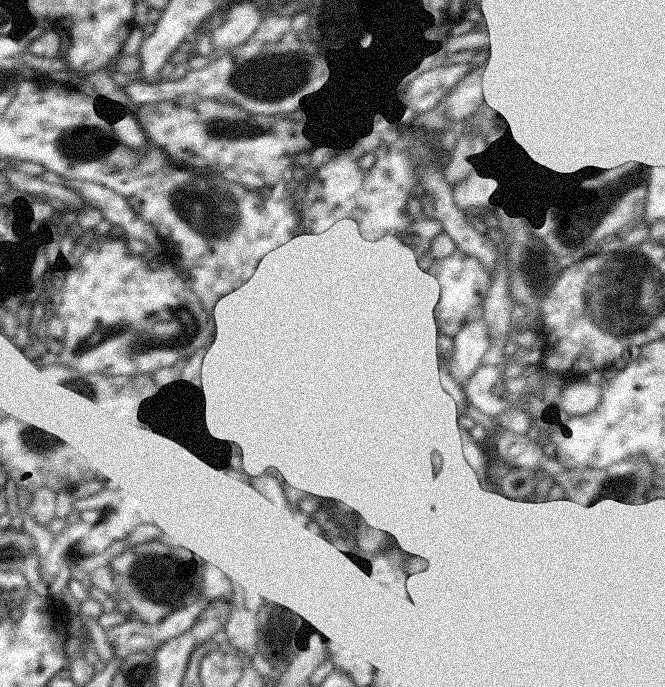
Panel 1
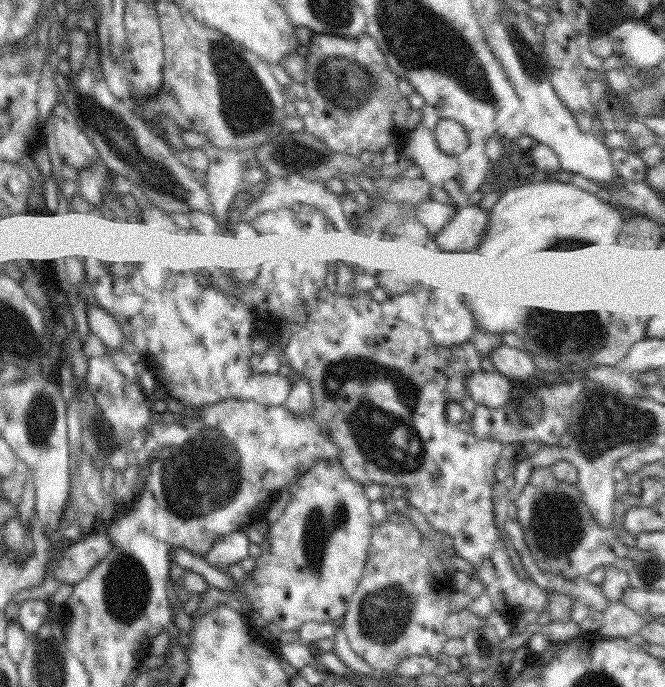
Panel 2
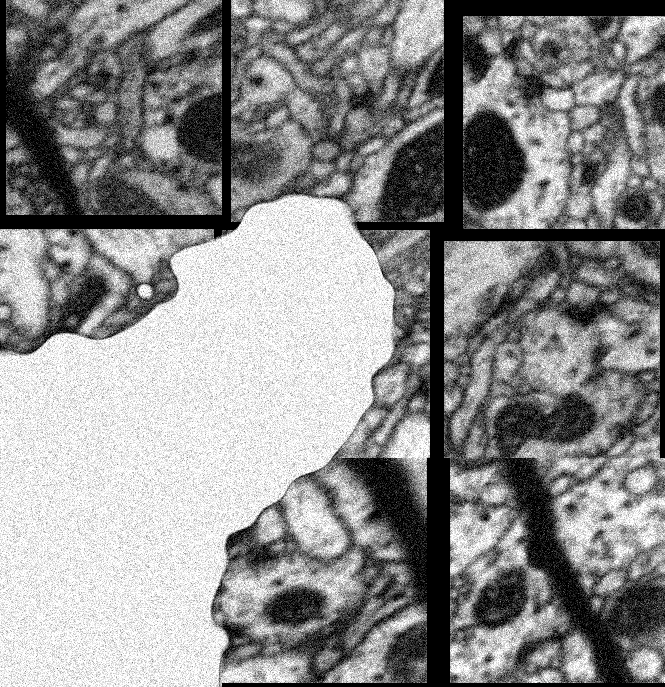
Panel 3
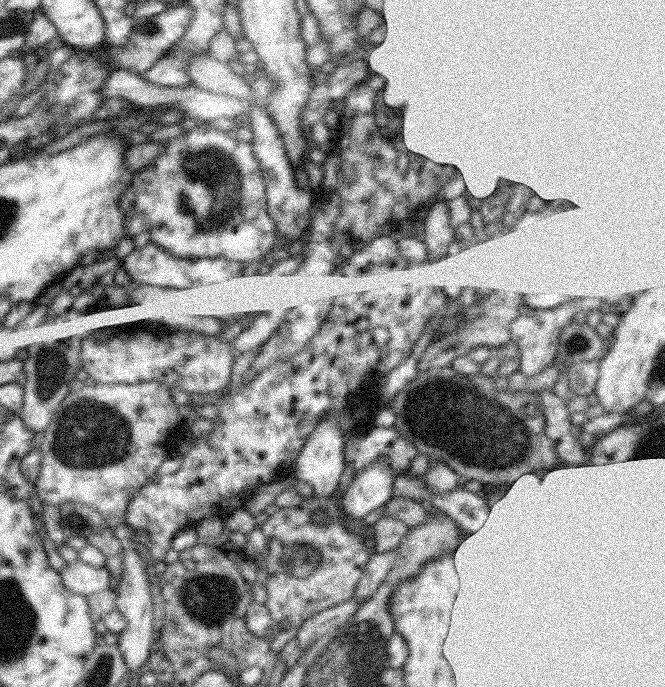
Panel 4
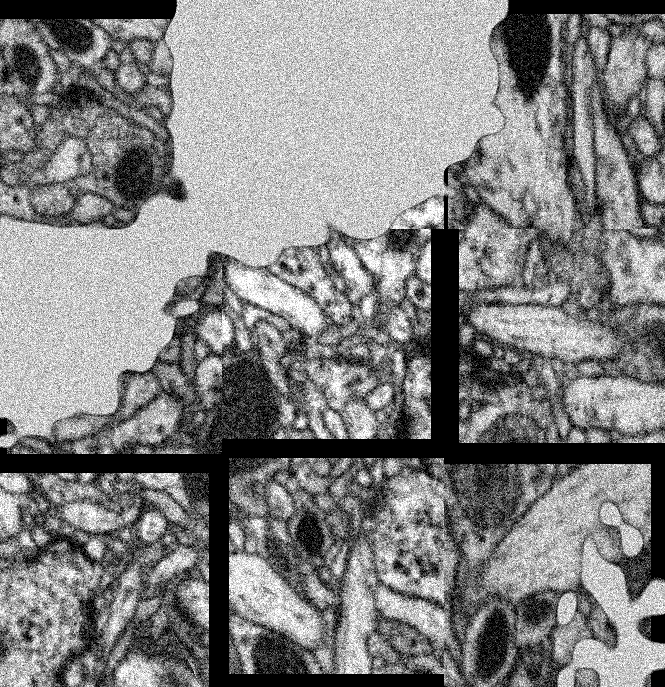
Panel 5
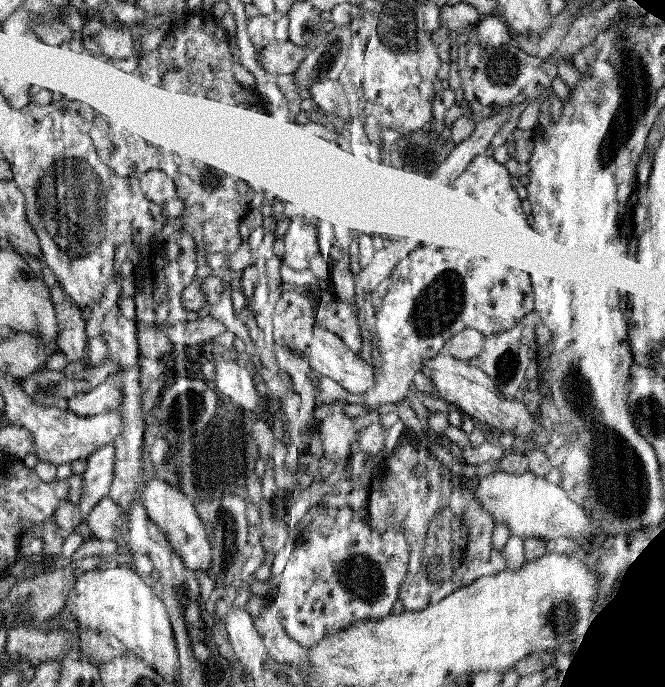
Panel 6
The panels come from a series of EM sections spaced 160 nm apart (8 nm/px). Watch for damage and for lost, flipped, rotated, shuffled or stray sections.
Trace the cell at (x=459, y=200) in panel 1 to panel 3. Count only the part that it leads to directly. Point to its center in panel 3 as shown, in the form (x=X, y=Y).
(x=289, y=3)

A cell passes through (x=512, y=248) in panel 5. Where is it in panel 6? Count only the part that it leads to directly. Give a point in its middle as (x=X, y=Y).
(x=466, y=346)

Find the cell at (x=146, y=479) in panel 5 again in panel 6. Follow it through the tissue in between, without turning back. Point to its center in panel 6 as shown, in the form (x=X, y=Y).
(x=171, y=511)

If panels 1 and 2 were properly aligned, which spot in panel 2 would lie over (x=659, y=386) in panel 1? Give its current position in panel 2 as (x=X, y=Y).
(x=448, y=56)

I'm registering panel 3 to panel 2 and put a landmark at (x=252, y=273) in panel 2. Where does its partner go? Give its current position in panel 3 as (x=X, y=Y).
(x=637, y=489)

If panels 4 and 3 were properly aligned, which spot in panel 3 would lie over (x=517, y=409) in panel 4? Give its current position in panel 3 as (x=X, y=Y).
(x=283, y=136)

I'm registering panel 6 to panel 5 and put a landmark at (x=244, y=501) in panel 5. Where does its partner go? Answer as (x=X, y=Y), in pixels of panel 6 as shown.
(x=174, y=536)

